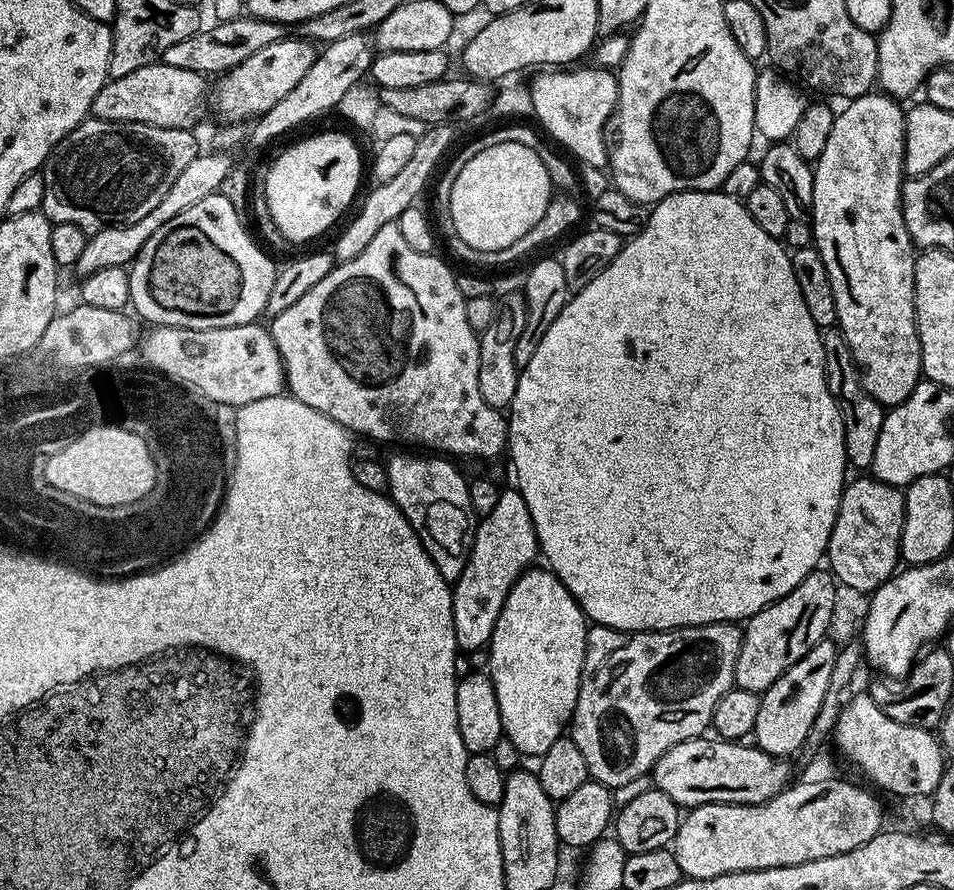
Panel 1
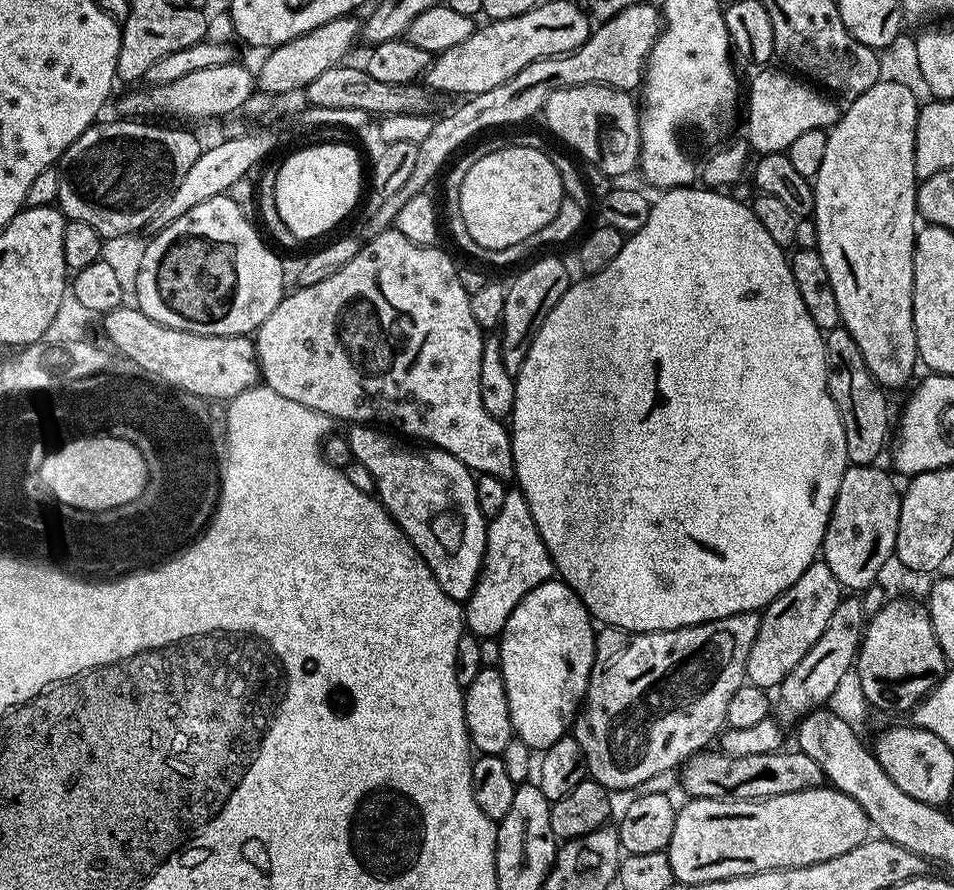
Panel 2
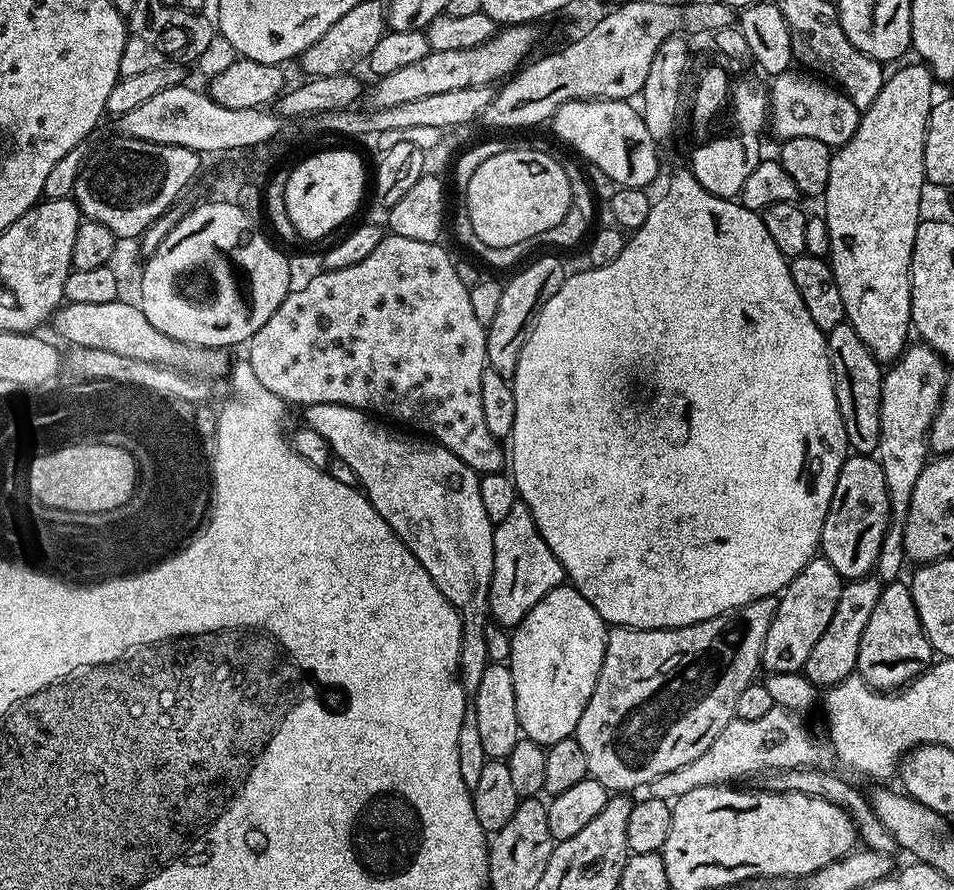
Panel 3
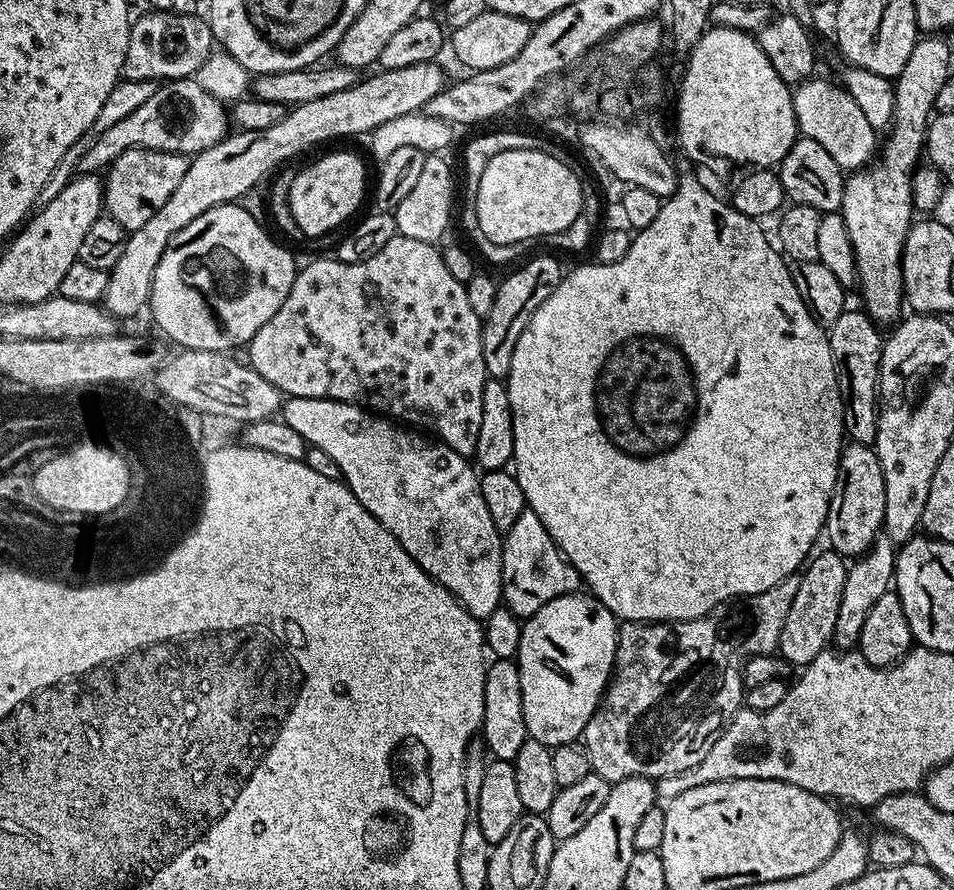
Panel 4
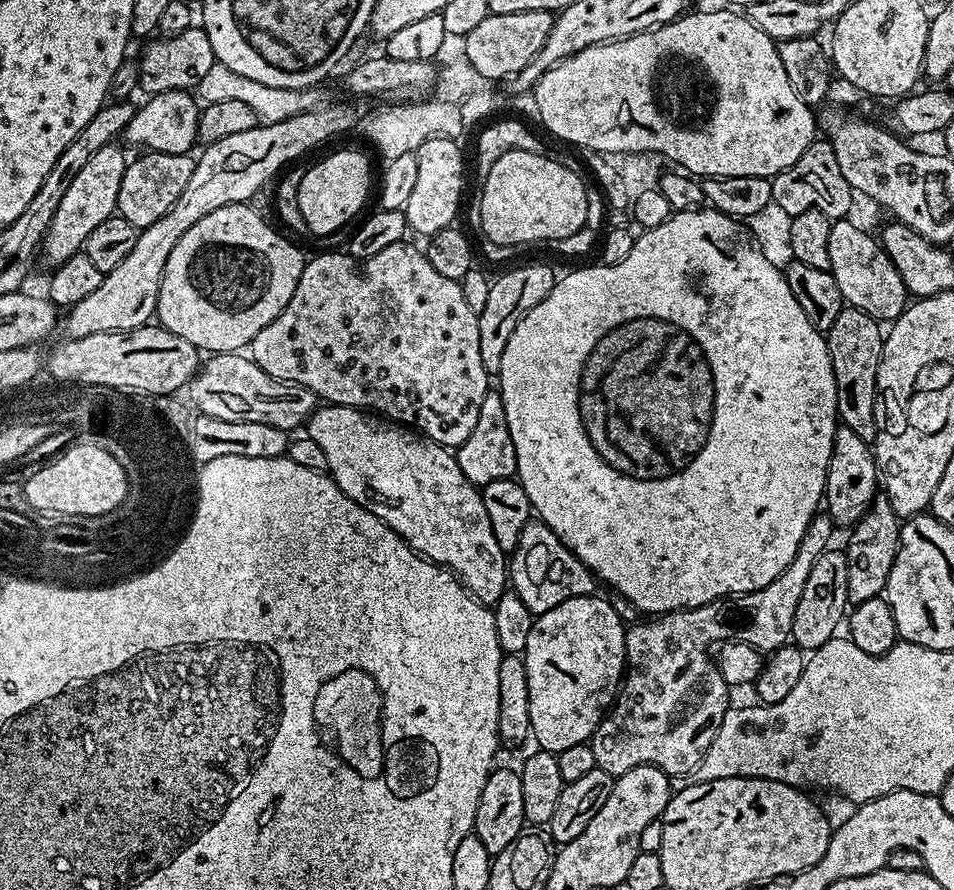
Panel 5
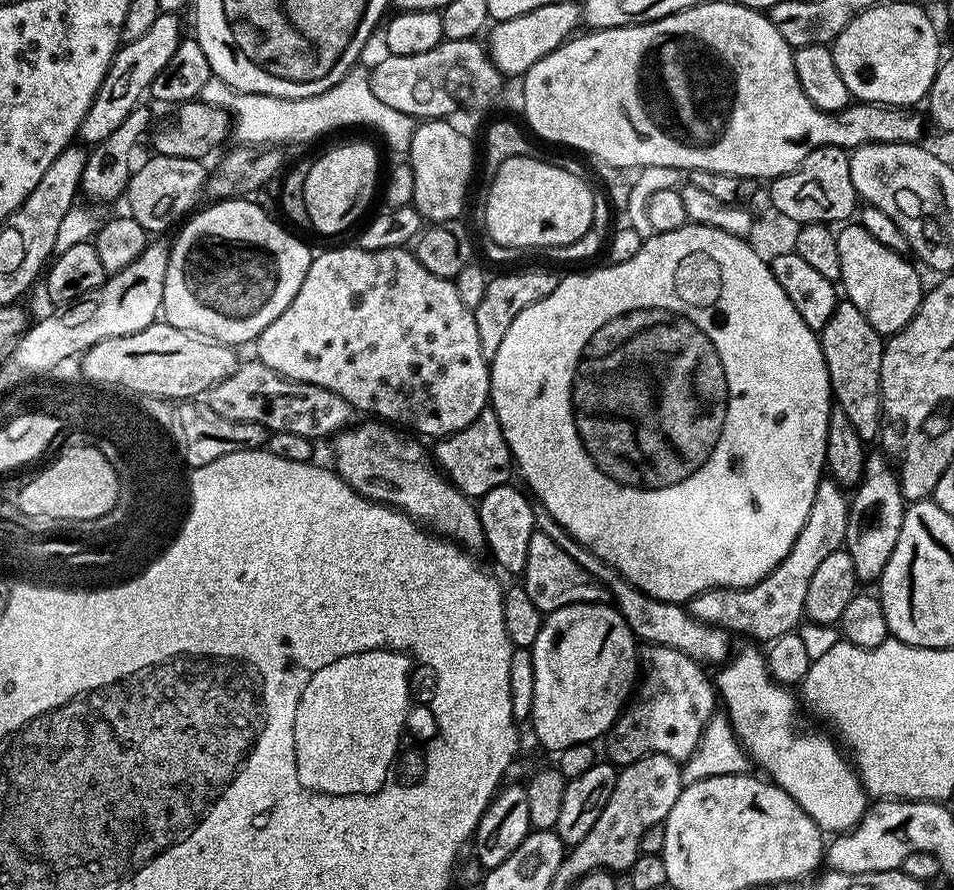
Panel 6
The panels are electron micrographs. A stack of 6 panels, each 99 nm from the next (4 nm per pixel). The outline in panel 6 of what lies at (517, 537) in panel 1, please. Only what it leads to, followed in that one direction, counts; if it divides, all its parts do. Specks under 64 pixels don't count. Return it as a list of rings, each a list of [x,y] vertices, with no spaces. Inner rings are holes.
[[[537,530],[530,538],[530,551],[526,554],[526,566],[522,573],[522,585],[526,594],[543,614],[571,604],[594,604],[605,599],[604,587],[594,579],[558,542],[554,542],[545,532]]]

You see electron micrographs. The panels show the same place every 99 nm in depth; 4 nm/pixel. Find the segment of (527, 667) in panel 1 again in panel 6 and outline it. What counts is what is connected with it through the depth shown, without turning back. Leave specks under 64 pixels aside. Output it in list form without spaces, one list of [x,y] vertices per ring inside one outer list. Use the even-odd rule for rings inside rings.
[[[604,602],[571,604],[547,613],[531,647],[534,658],[534,706],[530,717],[536,740],[552,754],[566,746],[592,744],[612,729],[638,683],[638,641],[615,607]]]

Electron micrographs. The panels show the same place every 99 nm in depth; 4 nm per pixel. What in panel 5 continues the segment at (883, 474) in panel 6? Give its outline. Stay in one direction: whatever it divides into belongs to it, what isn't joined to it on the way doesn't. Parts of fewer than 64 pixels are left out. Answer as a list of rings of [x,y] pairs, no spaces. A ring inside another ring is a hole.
[[[877,494],[857,524],[851,525],[848,536],[848,548],[844,552],[846,558],[846,594],[849,605],[855,606],[870,598],[881,595],[888,587],[890,570],[894,566],[894,558],[900,545],[900,525],[902,517],[894,514],[894,506],[890,506],[888,497]]]

